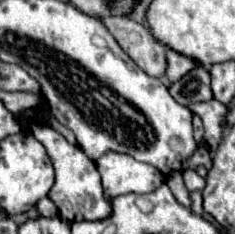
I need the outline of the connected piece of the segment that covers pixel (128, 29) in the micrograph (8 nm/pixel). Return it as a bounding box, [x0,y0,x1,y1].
[102,18,166,78]

